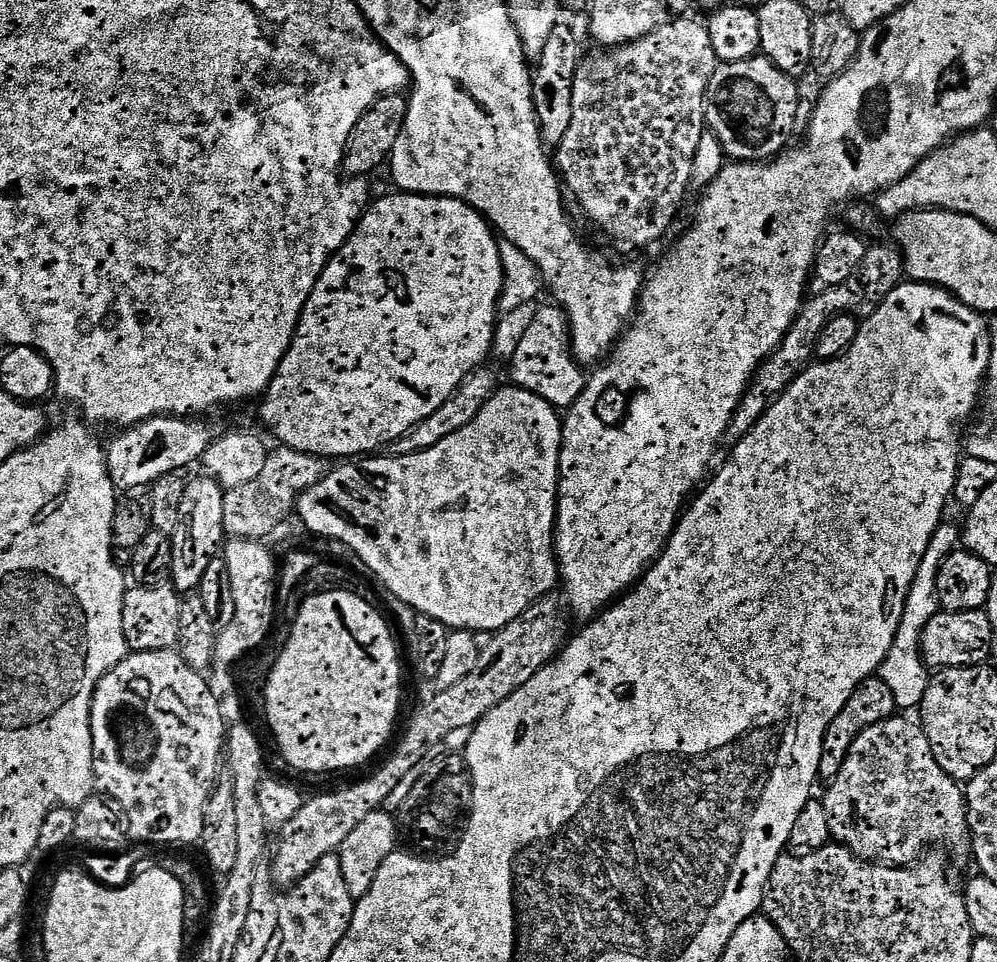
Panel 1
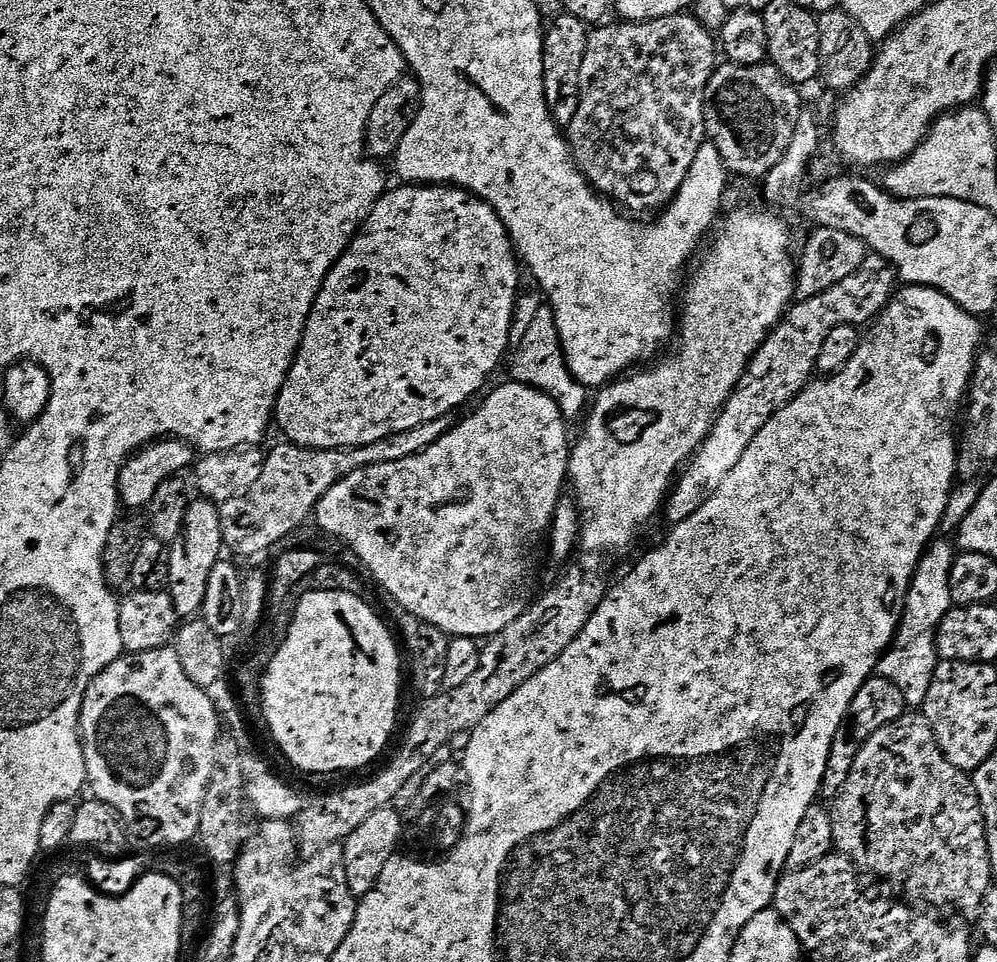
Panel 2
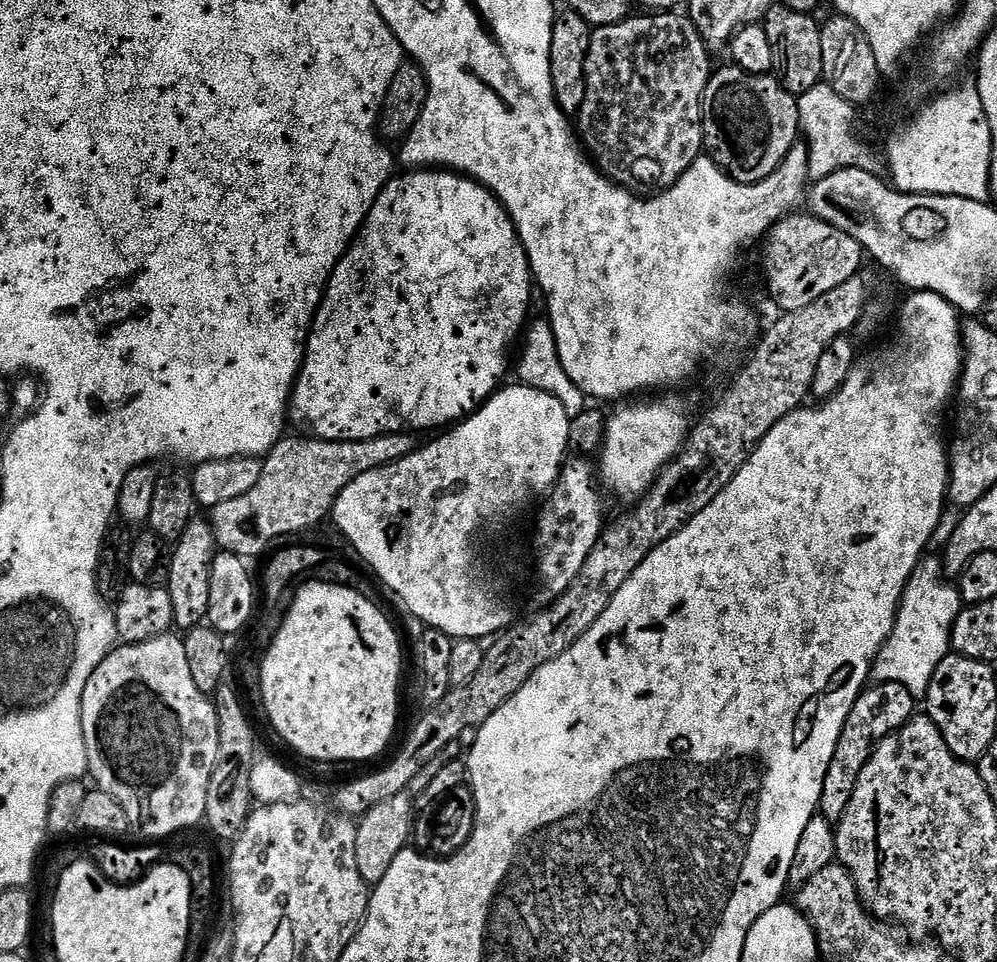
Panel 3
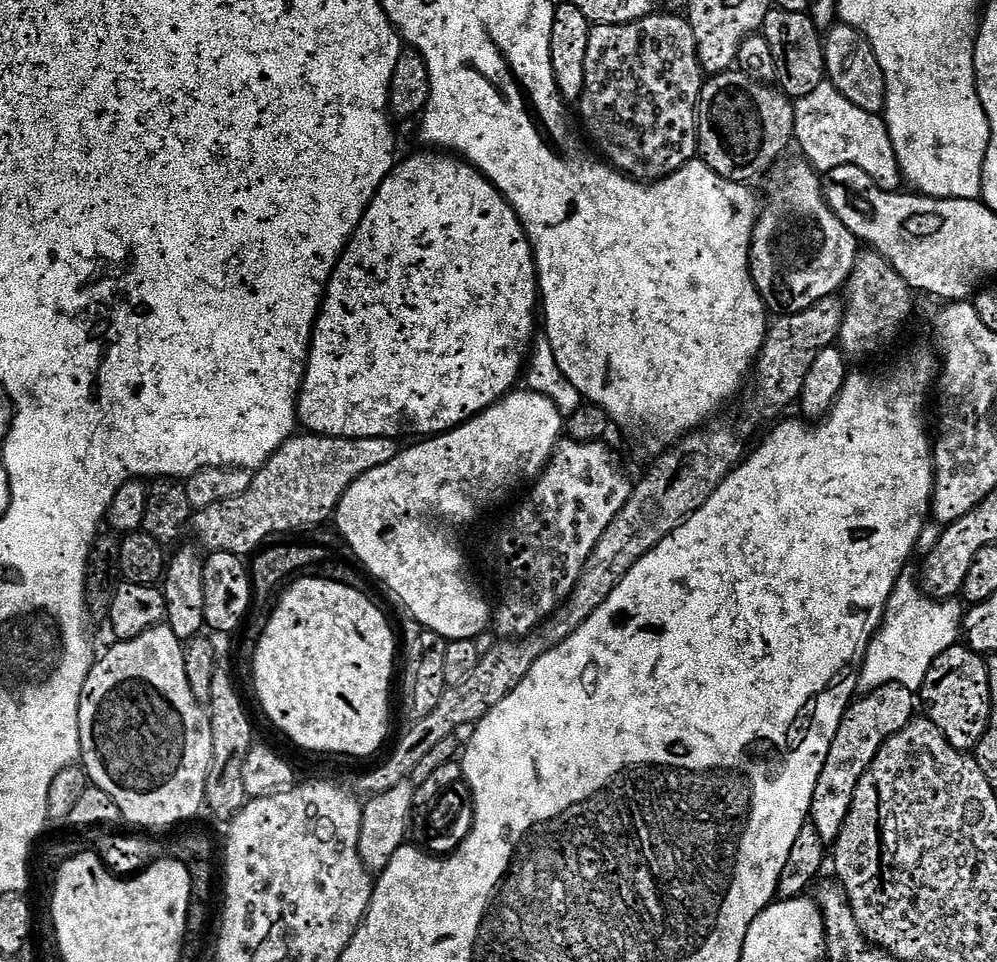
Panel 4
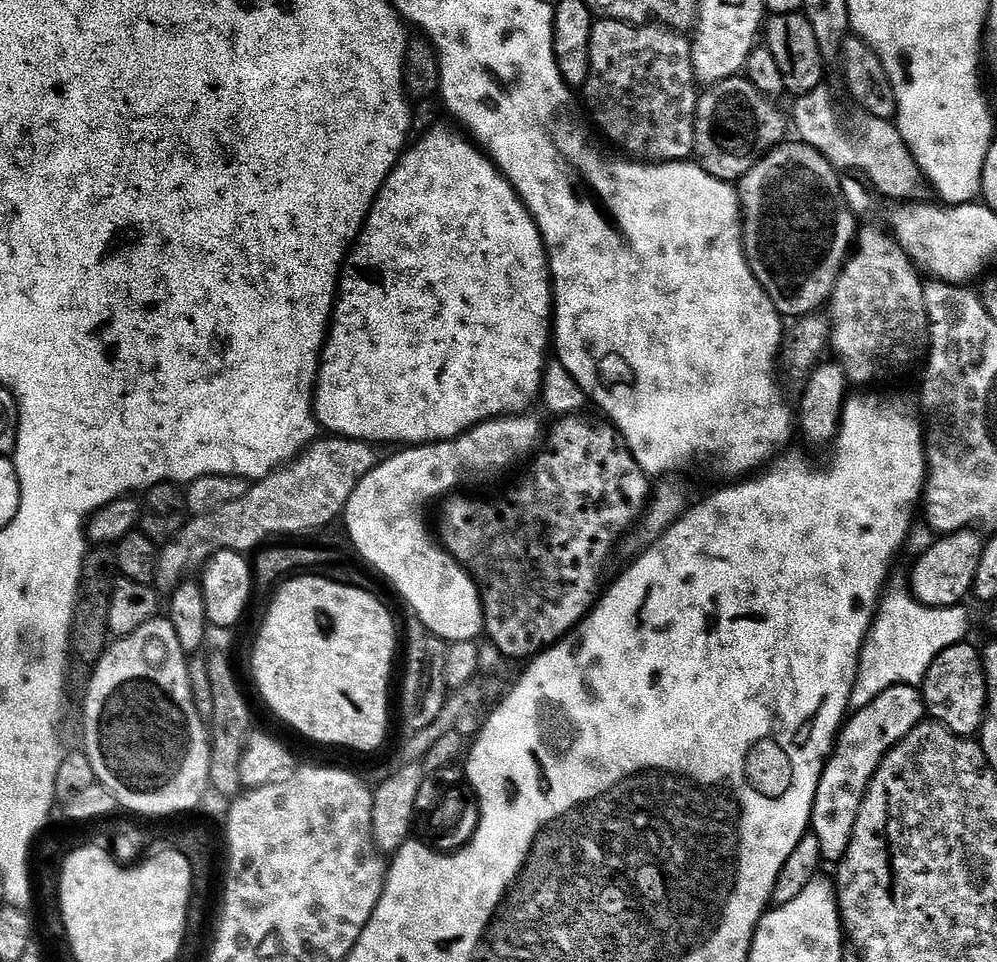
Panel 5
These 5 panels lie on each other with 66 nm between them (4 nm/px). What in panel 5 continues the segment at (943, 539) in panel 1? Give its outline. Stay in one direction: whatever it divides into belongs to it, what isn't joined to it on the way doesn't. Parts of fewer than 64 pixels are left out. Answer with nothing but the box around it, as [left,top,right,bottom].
[851,587,968,708]

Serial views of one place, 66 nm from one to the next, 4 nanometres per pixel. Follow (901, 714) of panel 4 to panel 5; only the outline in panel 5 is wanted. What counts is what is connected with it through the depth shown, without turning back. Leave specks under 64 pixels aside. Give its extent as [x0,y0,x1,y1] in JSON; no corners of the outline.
[811,684,926,862]

